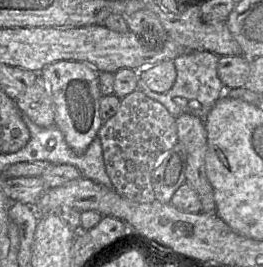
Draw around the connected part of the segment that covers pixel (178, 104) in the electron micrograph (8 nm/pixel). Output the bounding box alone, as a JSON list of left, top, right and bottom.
[137,51,233,122]

